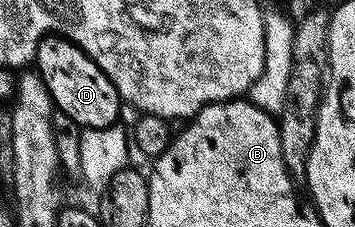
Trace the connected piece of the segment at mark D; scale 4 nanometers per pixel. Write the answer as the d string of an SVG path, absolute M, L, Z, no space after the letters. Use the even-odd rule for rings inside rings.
M47 36L38 41L38 51L34 57L38 75L44 80L44 84L50 93L59 115L67 114L78 128L95 130L96 128L108 128L119 121L122 113L123 101L118 97L118 89L108 80L108 76L87 54L80 49L75 42L57 36Z

